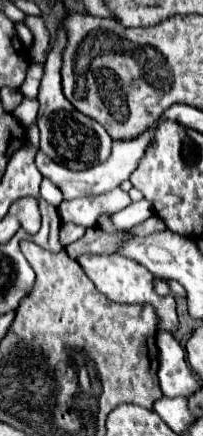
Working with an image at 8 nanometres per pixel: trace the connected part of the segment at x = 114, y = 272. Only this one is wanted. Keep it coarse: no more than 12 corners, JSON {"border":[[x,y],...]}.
{"border":[[121,254],[77,260],[95,288],[119,304],[151,304],[161,330],[177,328],[173,296]]}

